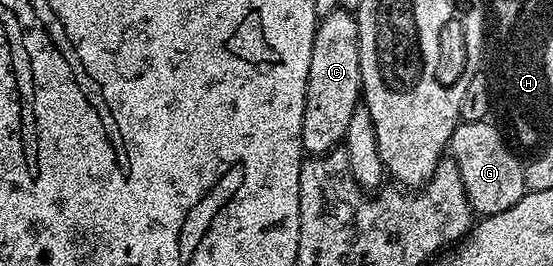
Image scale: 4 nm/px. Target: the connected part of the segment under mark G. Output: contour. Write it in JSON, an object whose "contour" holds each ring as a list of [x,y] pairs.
{"contour":[[[493,120],[458,121],[447,150],[459,168],[459,176],[463,180],[463,188],[467,192],[469,207],[473,209],[474,215],[507,212],[507,208],[519,204],[519,200],[527,192],[522,159],[513,155],[512,148],[505,143],[500,128]]]}

